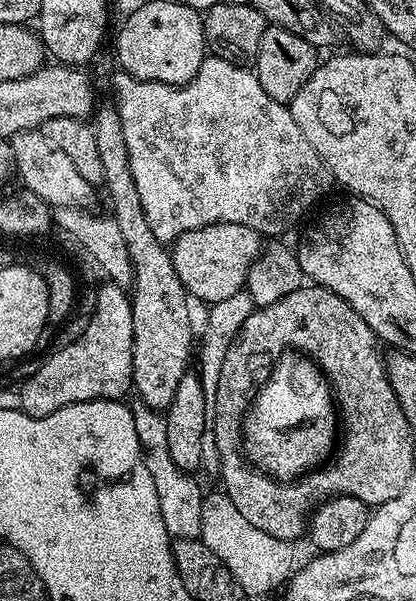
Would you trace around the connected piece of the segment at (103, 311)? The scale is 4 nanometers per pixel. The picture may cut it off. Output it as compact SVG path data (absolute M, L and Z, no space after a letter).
M111 281L96 295L96 308L84 327L84 332L73 343L60 347L24 384L18 387L20 392L20 410L35 419L44 419L58 408L71 403L94 401L95 399L123 400L130 391L132 382L132 358L134 357L134 317L129 292Z

